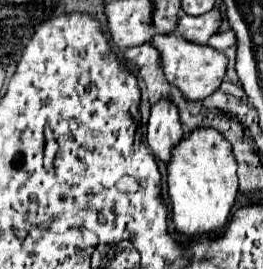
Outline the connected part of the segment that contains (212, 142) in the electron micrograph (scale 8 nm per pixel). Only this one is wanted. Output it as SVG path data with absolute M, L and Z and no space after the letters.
M195 129L175 147L167 167L169 197L175 231L187 239L203 237L223 229L231 219L231 209L237 197L237 163L231 145L217 129Z

